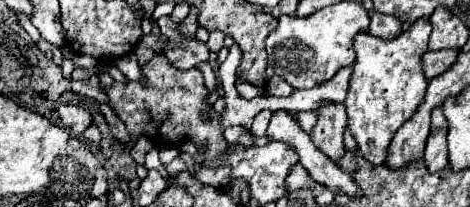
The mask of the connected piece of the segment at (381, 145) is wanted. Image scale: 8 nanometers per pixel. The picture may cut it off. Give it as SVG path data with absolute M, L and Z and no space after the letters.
M422 17L416 19L408 31L398 35L398 39L384 41L366 33L354 41L358 63L354 63L344 107L348 113L348 131L356 139L362 157L374 167L384 165L394 133L416 113L426 95L428 79L422 69L422 55L428 51L430 31L430 21Z

